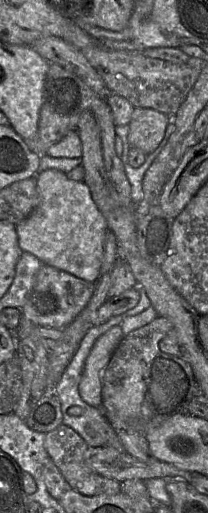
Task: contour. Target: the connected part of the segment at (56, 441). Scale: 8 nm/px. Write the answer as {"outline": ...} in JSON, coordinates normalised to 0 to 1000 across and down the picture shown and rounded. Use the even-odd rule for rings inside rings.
{"outline":[[[293,827],[226,844],[212,873],[341,953],[423,969],[587,959],[582,942],[452,922],[413,906],[423,867],[346,834]]]}

